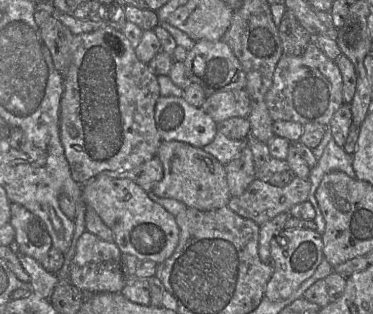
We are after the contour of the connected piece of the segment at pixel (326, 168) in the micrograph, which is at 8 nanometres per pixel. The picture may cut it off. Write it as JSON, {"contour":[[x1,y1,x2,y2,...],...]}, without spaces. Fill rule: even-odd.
{"contour":[[333,138,329,141,317,164,311,168,309,174,311,189,308,200,316,212,314,221,317,225,316,230,321,235,323,235,325,231,325,219,319,208,315,195,323,176,332,171,341,171,353,179,356,178,353,169,353,154,346,153,342,147,336,144]]}

